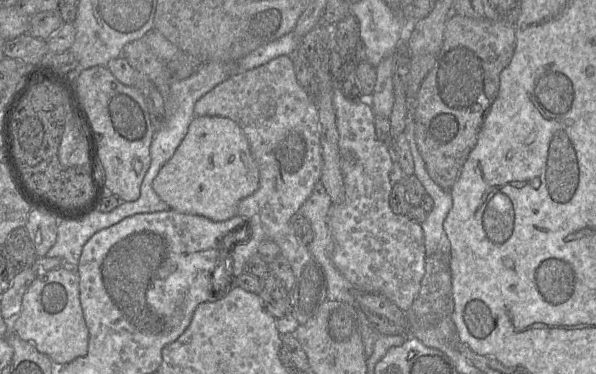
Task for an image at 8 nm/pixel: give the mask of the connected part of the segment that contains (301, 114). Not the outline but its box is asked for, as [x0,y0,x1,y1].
[194,55,327,325]

